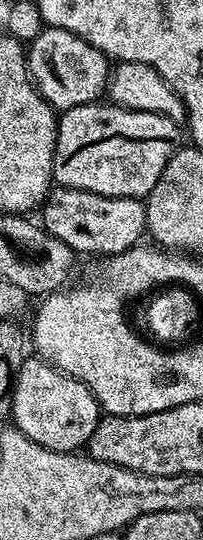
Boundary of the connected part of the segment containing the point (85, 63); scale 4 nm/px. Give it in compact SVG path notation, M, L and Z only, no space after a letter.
M46 27L43 28L40 35L36 35L34 41L29 42L26 51L26 65L30 69L30 79L33 81L34 86L38 88L38 93L41 97L54 110L65 111L72 107L95 104L101 98L98 96L101 93L103 96L107 92L112 61L105 53L100 52L96 47L92 47L92 43L88 43L84 39L72 35L72 31Z

